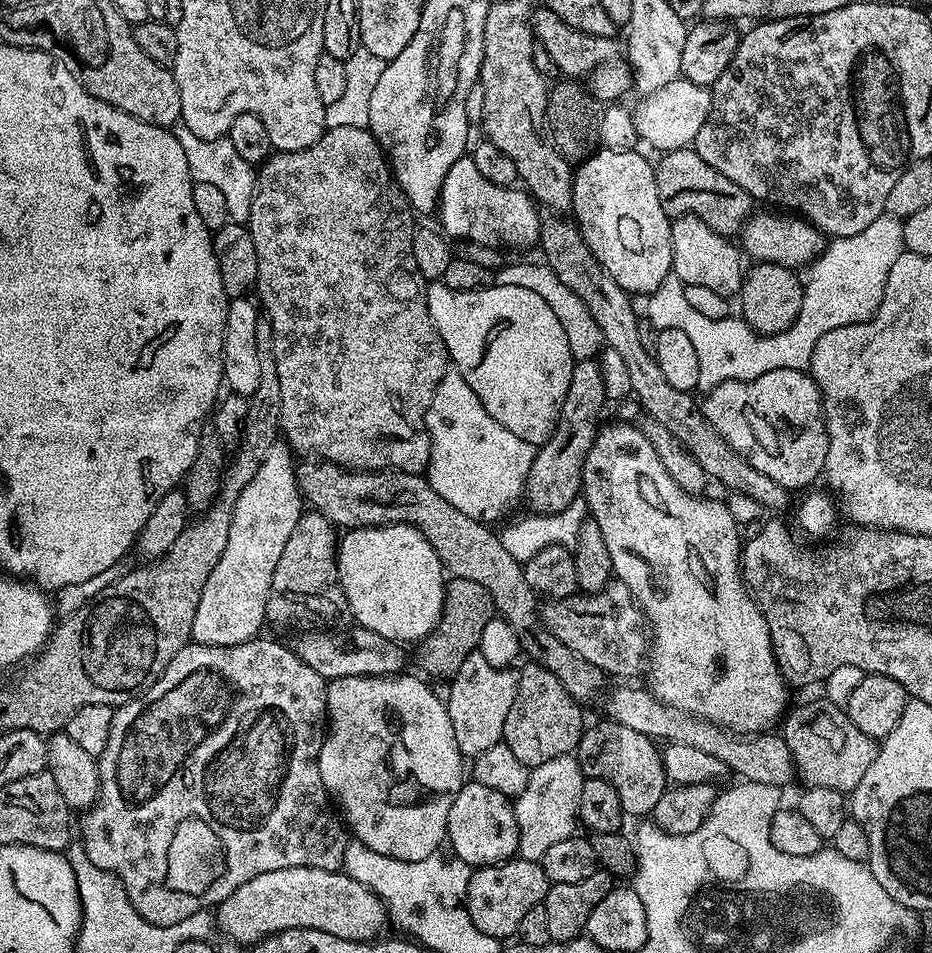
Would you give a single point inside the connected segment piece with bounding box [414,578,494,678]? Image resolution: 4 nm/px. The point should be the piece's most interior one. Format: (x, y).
(468, 607)

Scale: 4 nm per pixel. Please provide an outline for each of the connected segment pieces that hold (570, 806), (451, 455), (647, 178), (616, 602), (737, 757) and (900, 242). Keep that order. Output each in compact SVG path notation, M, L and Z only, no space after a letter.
M569 754L550 758L550 762L542 762L542 766L531 769L528 773L526 788L520 796L515 797L516 821L518 822L518 856L521 860L543 861L546 850L562 838L570 838L578 832L578 797L582 794L582 786L586 777L577 762L575 755Z
M454 370L444 373L432 392L431 400L427 401L424 421L430 434L430 458L426 469L428 485L438 490L438 495L446 498L454 510L462 510L462 514L475 520L493 522L516 499L519 501L523 497L524 483L536 457L537 445L518 438L518 434L510 434L502 422L490 418L490 414L486 414L486 406L478 402L478 394L466 386L466 378L462 378L462 374Z
M600 148L593 156L579 161L572 173L570 212L586 246L590 246L594 258L598 258L603 269L618 282L622 290L644 298L657 290L662 280L672 272L672 220L662 210L662 202L658 202L653 161L648 161L642 153L640 150L623 152Z
M613 579L600 592L565 596L542 608L542 623L551 636L558 638L574 654L598 666L609 677L641 675L650 651L646 621L636 599L620 580Z
M647 687L614 689L604 704L603 715L622 726L627 726L629 730L638 730L638 734L651 736L653 741L685 744L694 746L694 750L714 754L714 758L722 758L722 762L726 762L729 773L741 772L744 780L777 786L790 783L792 776L794 780L792 755L783 735L737 734L727 728L719 728L709 720L700 720L696 716L691 716L689 712L663 704Z
M887 214L874 218L866 230L858 230L858 234L837 236L829 239L824 251L812 261L807 269L808 280L803 281L802 310L798 310L798 318L782 334L761 336L742 318L737 324L720 324L720 376L712 376L719 384L724 380L753 380L770 370L798 370L803 372L811 369L814 346L818 346L818 338L835 328L861 324L876 315L878 306L884 297L886 282L890 278L890 266L906 251L904 246L904 225L901 217Z

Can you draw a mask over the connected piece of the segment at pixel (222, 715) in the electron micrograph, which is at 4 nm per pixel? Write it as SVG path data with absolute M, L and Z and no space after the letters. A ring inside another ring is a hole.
M257 638L236 646L206 646L187 643L166 666L166 670L138 698L119 705L112 713L110 738L106 750L98 758L100 766L100 795L95 804L78 820L78 840L84 845L91 862L102 870L110 871L121 880L130 903L146 922L158 926L174 926L196 912L220 905L242 882L270 870L286 870L306 866L331 872L343 869L344 851L349 842L346 828L339 819L332 817L333 805L324 789L318 766L320 751L326 735L328 715L328 684L291 647L276 640Z

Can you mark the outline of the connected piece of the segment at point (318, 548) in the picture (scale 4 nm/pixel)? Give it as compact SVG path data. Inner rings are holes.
M305 511L282 549L278 566L274 566L268 595L267 619L271 623L273 620L276 624L300 624L311 616L317 616L320 620L329 620L332 623L329 625L340 626L349 619L348 599L340 589L336 573L337 547L338 532L333 524L321 512Z

